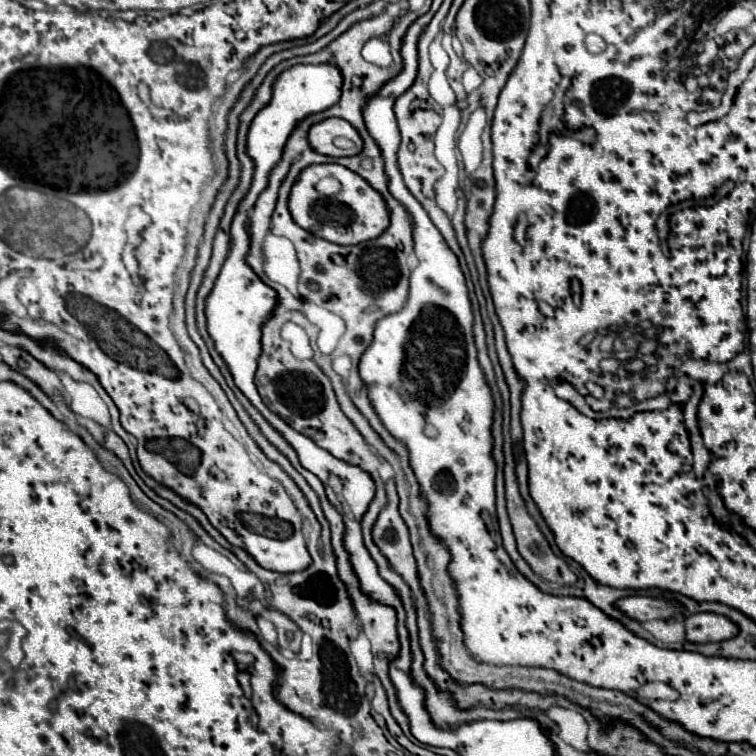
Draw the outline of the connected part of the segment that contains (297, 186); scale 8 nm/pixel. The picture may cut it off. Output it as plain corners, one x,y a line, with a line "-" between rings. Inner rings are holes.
312,164
308,168
304,168
298,176
298,180
292,184
290,196
288,196
288,212
292,216
292,220
304,228
306,232
324,238
332,244
360,244
364,240
372,240
378,238
390,224
388,218
388,208
382,200
382,196
364,180
360,178
356,172
340,166
340,164
-
332,176
342,184
342,190
328,198
322,196
320,192
316,192
316,182

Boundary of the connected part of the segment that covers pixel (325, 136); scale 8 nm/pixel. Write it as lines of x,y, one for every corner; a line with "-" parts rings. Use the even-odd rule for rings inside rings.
326,118
312,124
308,130
308,144
314,152
326,156
354,156
362,150
362,138
342,118

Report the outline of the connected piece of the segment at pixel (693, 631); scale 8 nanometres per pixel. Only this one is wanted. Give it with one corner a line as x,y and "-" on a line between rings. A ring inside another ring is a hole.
710,612
686,614
684,628
686,628
686,640
694,644
722,642
738,634
738,626
732,620
726,620
724,616
710,614

